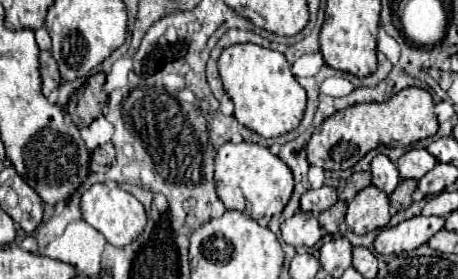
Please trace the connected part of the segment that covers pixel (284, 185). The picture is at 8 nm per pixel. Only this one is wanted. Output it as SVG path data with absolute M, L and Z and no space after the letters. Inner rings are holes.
M225 143L215 155L215 187L217 197L227 209L237 209L255 221L279 215L293 191L291 169L275 157L267 147L255 143Z

